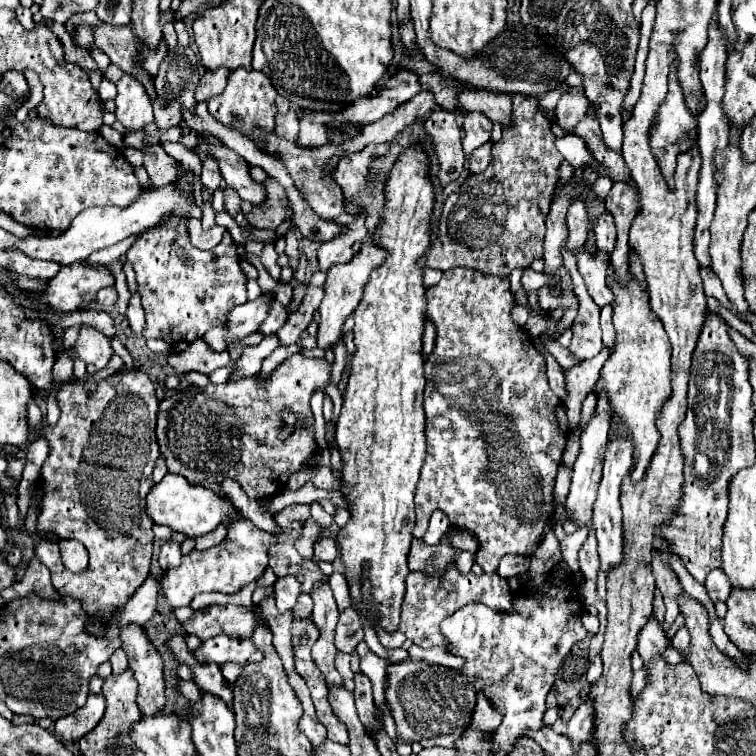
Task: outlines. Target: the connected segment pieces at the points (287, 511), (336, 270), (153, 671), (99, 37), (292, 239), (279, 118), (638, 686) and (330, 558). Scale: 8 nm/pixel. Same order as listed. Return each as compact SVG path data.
M292 504L276 514L276 524L290 530L302 530L304 522L310 520L310 504Z
M368 234L368 242L362 246L360 254L354 254L352 262L342 264L342 266L336 264L326 272L328 274L326 284L324 284L326 294L320 304L320 322L318 322L318 334L316 334L316 344L322 350L334 350L336 342L340 340L344 320L356 310L356 304L360 302L360 288L364 288L372 268L376 268L376 264L380 264L380 260L384 260L384 252L380 252L380 248L376 248L372 244L372 236Z
M128 626L120 634L122 650L128 656L130 670L138 682L138 708L144 716L154 716L162 710L164 696L164 676L162 676L162 658L156 648L148 642L144 628Z
M98 24L94 28L94 42L92 46L102 50L112 64L122 68L124 72L132 74L136 80L140 80L146 88L146 94L152 100L156 100L156 90L154 90L154 80L150 80L148 74L140 68L140 54L136 50L136 34L132 32L132 26L116 28L108 24Z
M290 230L286 234L286 256L290 260L290 268L292 268L292 274L296 276L296 270L298 270L298 258L300 258L300 250L298 250L298 238L296 238L296 232Z
M290 110L288 114L276 114L276 128L274 130L276 130L276 136L294 142L296 140L296 132L298 132L296 110Z
M644 668L634 670L634 674L632 674L632 684L630 684L630 692L632 692L632 694L638 694L644 686L646 686L646 672L644 672Z
M318 538L314 544L314 558L316 560L326 560L326 562L334 562L336 558L336 542L332 538Z

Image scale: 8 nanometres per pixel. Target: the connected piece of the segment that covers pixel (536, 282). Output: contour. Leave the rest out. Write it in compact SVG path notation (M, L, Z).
M526 268L522 276L522 287L524 290L540 290L542 286L556 286L558 282L560 282L560 276L538 274L532 268Z

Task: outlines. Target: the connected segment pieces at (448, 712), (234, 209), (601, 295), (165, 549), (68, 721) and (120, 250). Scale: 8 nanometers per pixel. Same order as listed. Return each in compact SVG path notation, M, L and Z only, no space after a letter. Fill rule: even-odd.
M406 660L388 668L388 692L392 718L398 726L398 738L412 744L418 742L424 748L444 746L452 748L464 728L470 724L472 708L476 704L476 692L464 676L444 666L432 666L428 662Z
M226 188L224 190L224 196L226 196L226 212L230 216L236 216L240 212L240 202L242 202L240 196L232 188Z
M580 248L580 252L576 254L578 260L578 270L586 282L588 294L592 296L592 300L596 302L596 306L604 308L606 304L612 304L612 292L608 292L606 286L606 270L610 264L610 258L604 256L604 252L596 250L596 254L584 252L584 248Z
M170 540L170 542L166 542L162 546L162 550L160 550L160 566L164 570L170 568L170 566L178 566L180 558L182 558L182 554L180 554L180 544L178 542Z
M88 694L88 700L82 708L78 708L74 714L58 718L54 726L54 734L60 740L78 742L84 734L94 730L94 726L100 722L106 710L106 700L102 694Z
M134 236L134 238L126 238L126 240L122 240L122 242L114 244L114 246L110 246L110 248L93 252L90 258L86 260L86 266L92 266L92 264L108 264L108 262L112 262L112 260L118 260L122 254L126 254L126 250L134 244L134 240L136 240L136 236Z

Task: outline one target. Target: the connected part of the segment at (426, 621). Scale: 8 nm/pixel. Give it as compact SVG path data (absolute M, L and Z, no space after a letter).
M452 564L452 568L444 572L444 576L420 576L420 572L410 572L406 580L406 594L398 630L404 632L406 638L410 638L420 648L444 648L444 636L440 636L440 622L462 606L474 602L484 602L486 606L504 612L512 610L512 592L506 578L500 578L498 574L484 574L482 582L482 578L472 574L462 576L456 564Z

